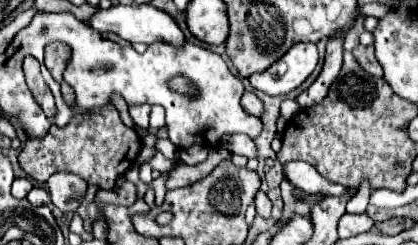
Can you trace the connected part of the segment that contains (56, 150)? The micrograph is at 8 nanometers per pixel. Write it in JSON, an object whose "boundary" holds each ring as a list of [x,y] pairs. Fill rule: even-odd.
{"boundary":[[[115,106],[103,108],[103,112],[91,112],[91,116],[73,116],[67,128],[51,126],[43,138],[27,138],[25,148],[19,154],[19,166],[37,182],[47,182],[55,172],[79,174],[85,182],[95,184],[103,190],[111,190],[115,180],[123,176],[139,154],[141,140],[135,130],[127,128]]]}

